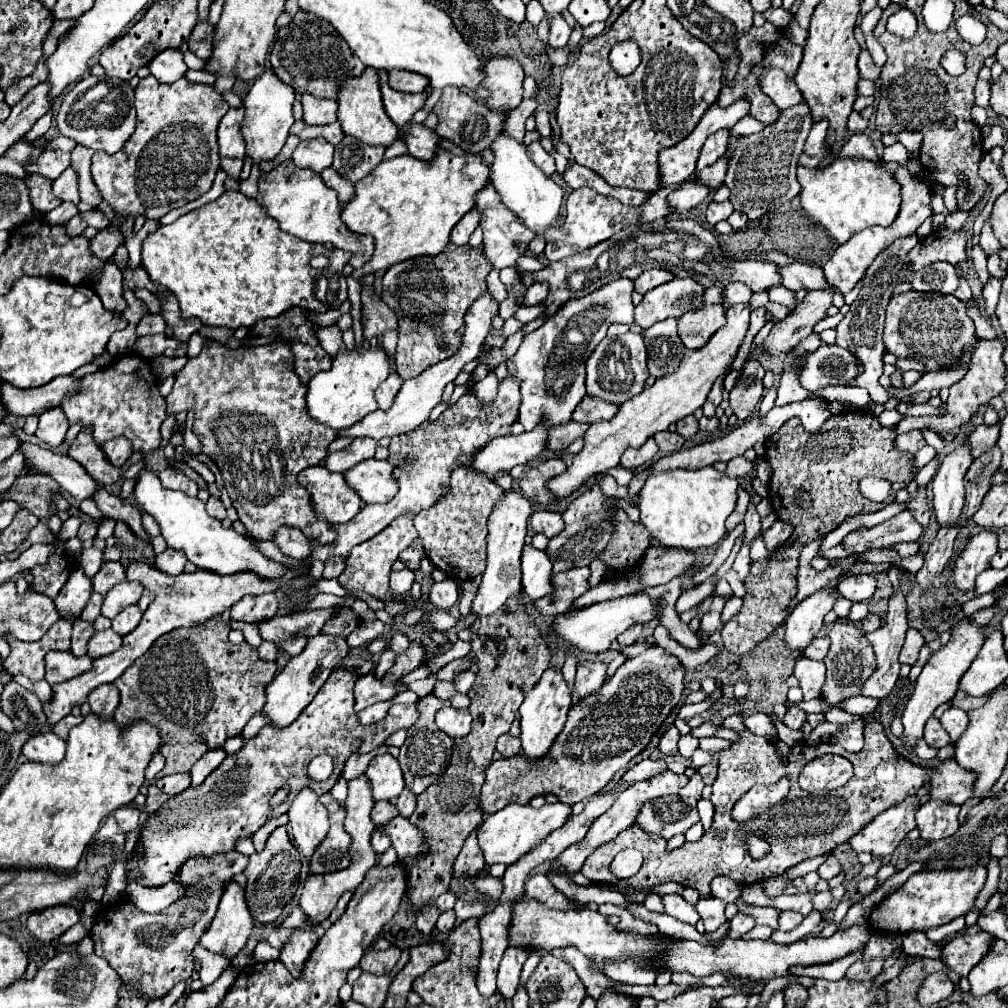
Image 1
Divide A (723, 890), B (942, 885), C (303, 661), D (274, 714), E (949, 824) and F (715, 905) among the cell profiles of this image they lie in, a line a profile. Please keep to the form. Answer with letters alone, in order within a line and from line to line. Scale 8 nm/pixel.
A
B
C D
E
F

